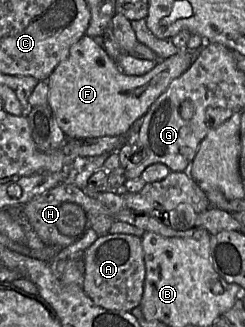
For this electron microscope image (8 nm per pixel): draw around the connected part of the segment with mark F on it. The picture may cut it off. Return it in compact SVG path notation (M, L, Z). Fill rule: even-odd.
M84 35L49 76L48 105L67 139L125 135L169 84L189 68L194 56L188 49L179 50L166 59L160 59L144 75L126 75L101 44Z

